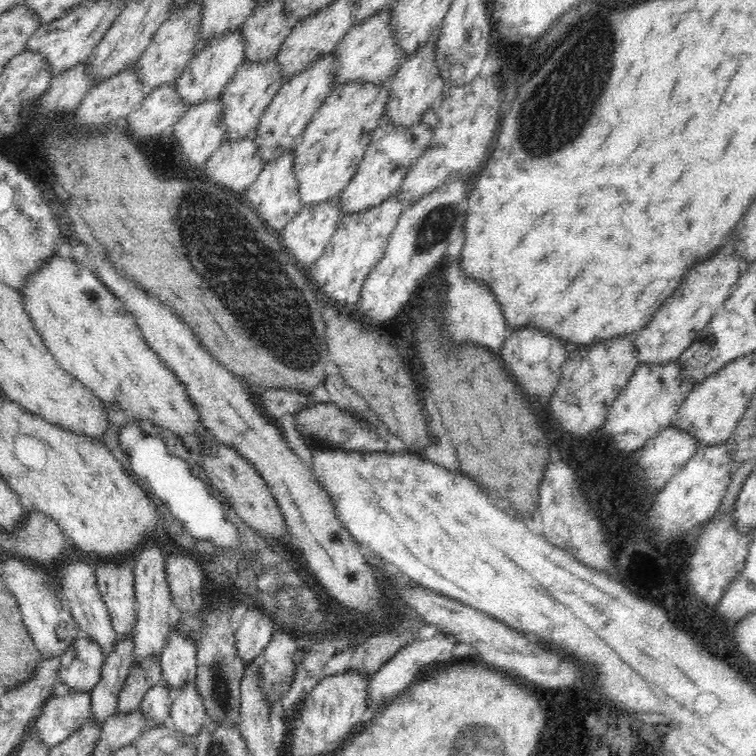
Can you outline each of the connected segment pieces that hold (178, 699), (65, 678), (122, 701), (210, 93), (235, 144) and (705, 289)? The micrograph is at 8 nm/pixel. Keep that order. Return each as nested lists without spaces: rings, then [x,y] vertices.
[[[195,684],[185,685],[173,693],[170,725],[181,734],[197,736],[207,716],[203,698]]]
[[[80,634],[76,636],[74,643],[66,649],[66,653],[61,658],[59,681],[68,686],[69,691],[88,692],[91,694],[102,677],[102,668],[105,664],[102,649],[94,643],[90,636]]]
[[[146,658],[143,662],[134,662],[119,694],[117,712],[127,714],[140,709],[145,694],[162,682],[162,679],[161,658]]]
[[[241,29],[234,32],[224,32],[218,40],[208,42],[204,48],[200,48],[195,55],[188,61],[186,68],[175,84],[179,98],[187,105],[187,108],[194,104],[200,104],[208,98],[218,98],[222,91],[230,84],[232,77],[245,62],[245,46]]]
[[[256,132],[248,134],[244,140],[224,140],[214,152],[210,155],[207,163],[204,165],[206,176],[210,178],[212,184],[218,184],[234,190],[240,197],[246,193],[250,184],[256,181],[256,178],[262,173],[265,166],[260,158],[257,144],[255,143]]]
[[[739,229],[735,231],[736,234],[729,238],[727,241],[730,246],[724,246],[720,248],[720,252],[716,252],[708,262],[710,264],[700,264],[696,270],[690,268],[690,272],[686,274],[686,280],[682,280],[682,286],[678,286],[678,290],[662,304],[662,308],[658,310],[658,313],[652,317],[652,320],[648,322],[648,325],[644,326],[642,330],[636,333],[632,339],[635,347],[637,348],[637,359],[639,364],[668,364],[668,362],[674,362],[679,356],[687,349],[696,339],[697,333],[699,333],[706,325],[713,319],[716,311],[721,310],[730,296],[732,288],[737,283],[738,278],[745,271],[745,267],[742,264],[743,260],[737,256],[737,250],[735,250],[736,239],[739,233]]]

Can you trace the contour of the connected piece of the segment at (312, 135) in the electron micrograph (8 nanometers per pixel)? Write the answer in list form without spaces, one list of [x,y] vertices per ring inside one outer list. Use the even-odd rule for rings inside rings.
[[[350,82],[335,86],[301,134],[293,152],[294,173],[304,207],[338,201],[353,180],[372,132],[378,128],[387,108],[390,82]]]

